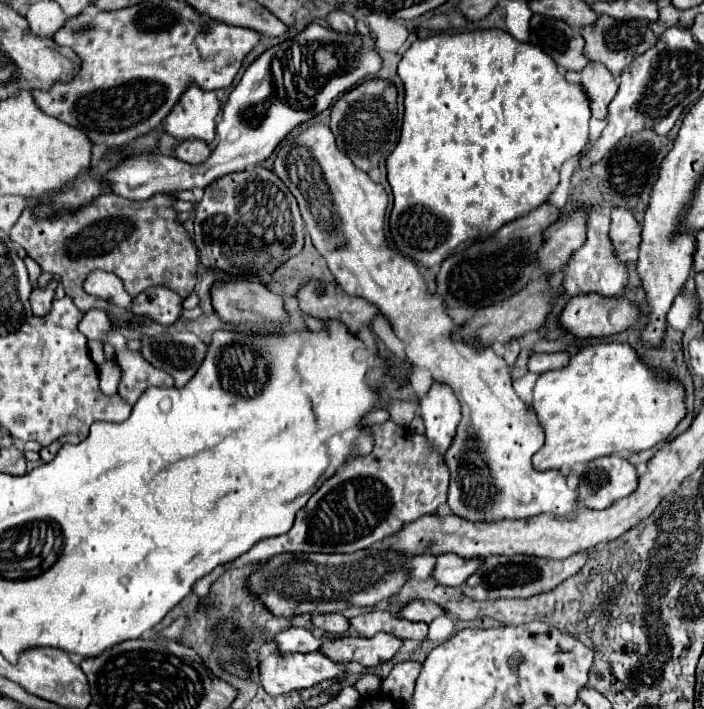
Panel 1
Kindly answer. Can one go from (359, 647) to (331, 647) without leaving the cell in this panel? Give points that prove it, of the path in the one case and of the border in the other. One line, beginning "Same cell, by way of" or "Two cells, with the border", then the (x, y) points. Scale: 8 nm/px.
Same cell, by way of (346, 641)

